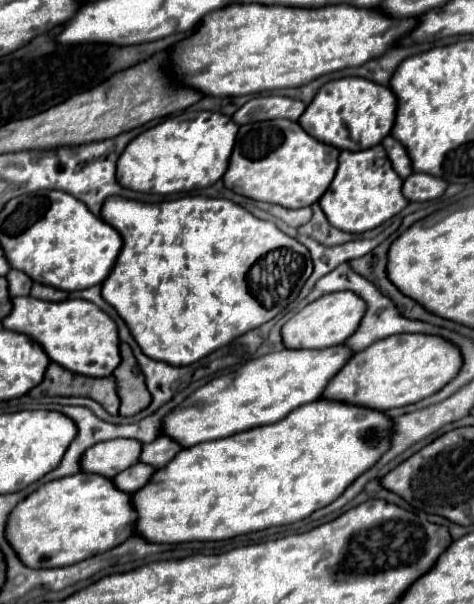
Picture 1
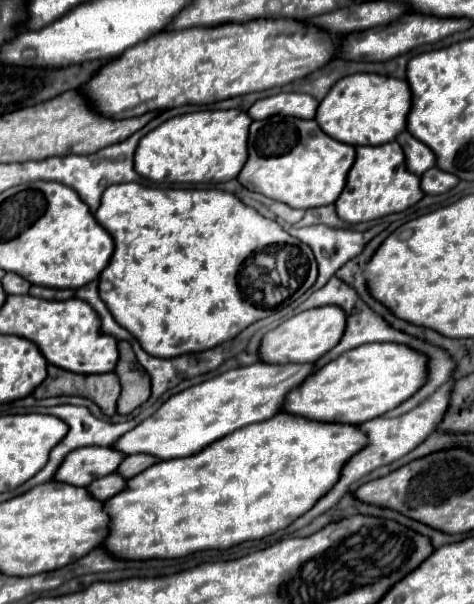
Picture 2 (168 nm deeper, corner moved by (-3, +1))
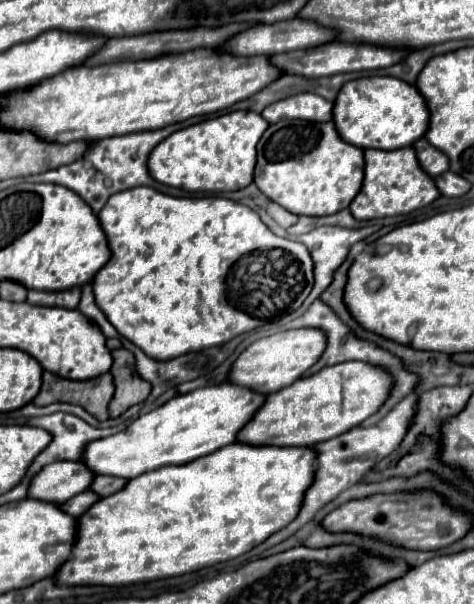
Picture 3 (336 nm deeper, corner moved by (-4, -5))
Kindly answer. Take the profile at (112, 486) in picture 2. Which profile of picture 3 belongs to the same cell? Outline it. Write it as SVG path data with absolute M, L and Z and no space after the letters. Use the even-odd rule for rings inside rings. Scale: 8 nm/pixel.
M83 491L83 493L75 495L73 499L65 501L65 503L61 505L61 511L65 511L67 515L73 515L73 517L81 517L97 499L99 499L99 497L93 495L91 491Z

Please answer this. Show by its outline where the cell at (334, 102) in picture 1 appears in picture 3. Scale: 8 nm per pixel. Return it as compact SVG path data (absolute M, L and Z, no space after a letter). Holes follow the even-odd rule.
M361 77L343 85L335 99L333 121L339 135L361 149L401 149L427 133L429 109L415 85L397 77Z

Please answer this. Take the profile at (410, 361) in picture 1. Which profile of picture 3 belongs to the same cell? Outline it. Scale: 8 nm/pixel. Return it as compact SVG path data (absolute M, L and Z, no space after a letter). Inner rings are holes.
M341 363L337 367L325 367L319 373L311 377L301 377L293 385L269 393L261 409L253 415L253 419L237 433L237 443L249 443L249 445L275 445L275 447L313 447L315 443L321 443L325 439L333 439L333 435L341 435L343 431L353 429L361 421L365 421L371 413L379 409L379 405L385 401L389 393L391 377L385 375L379 367L369 367L369 363Z

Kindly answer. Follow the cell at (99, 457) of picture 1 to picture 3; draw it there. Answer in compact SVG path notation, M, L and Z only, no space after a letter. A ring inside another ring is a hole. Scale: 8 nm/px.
M61 461L45 467L45 471L39 471L33 475L33 483L29 483L29 499L41 499L51 503L65 503L73 495L79 495L81 491L89 489L89 483L93 481L93 473L81 463L81 461Z

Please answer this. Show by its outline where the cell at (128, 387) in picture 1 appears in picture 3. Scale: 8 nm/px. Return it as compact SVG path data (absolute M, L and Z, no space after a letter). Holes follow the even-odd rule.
M115 349L111 375L115 379L115 395L109 403L109 417L119 417L131 405L141 403L151 393L151 385L143 381L135 371L133 353L127 349Z

